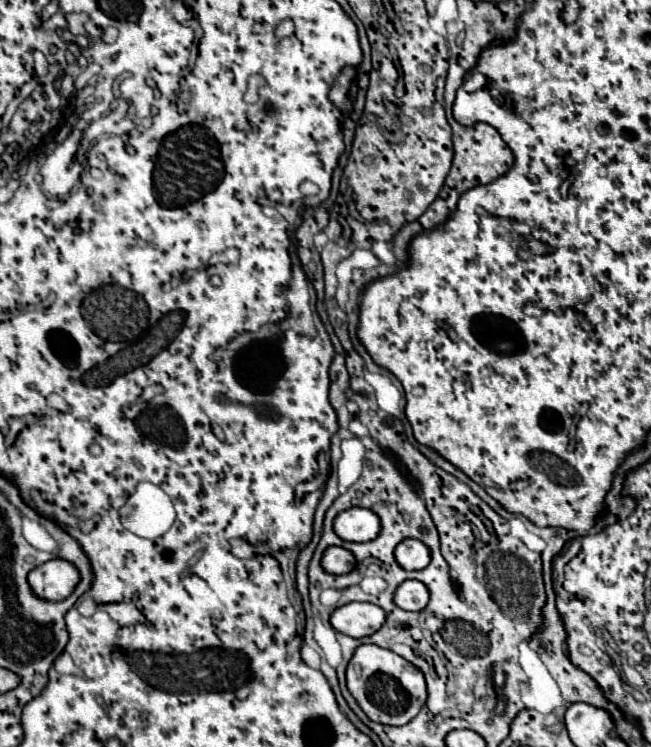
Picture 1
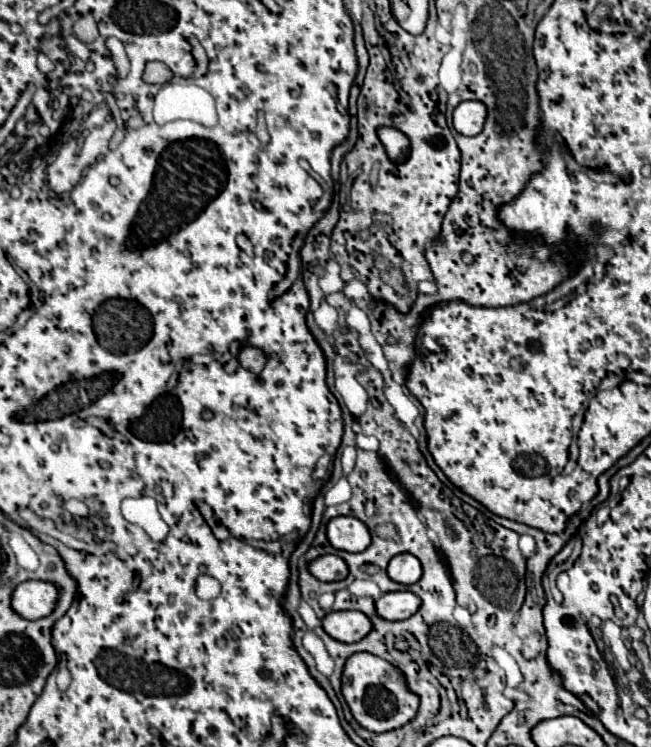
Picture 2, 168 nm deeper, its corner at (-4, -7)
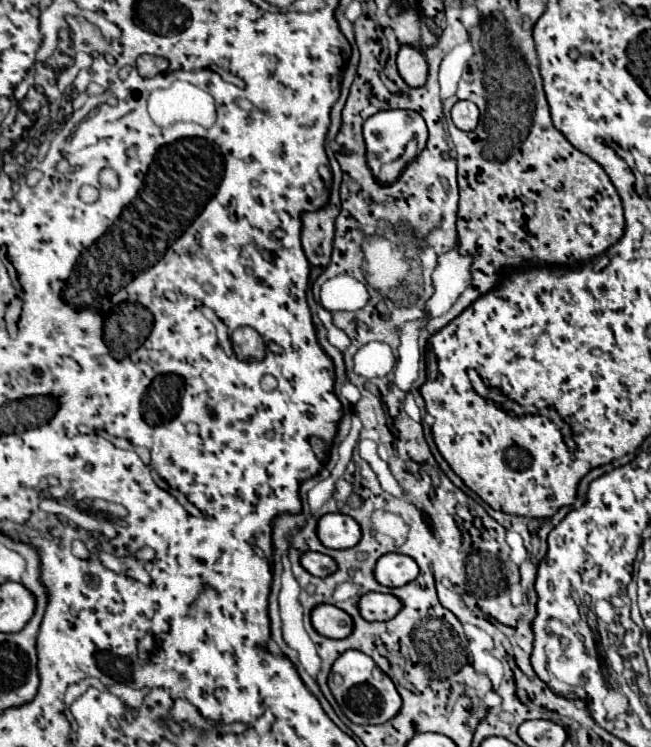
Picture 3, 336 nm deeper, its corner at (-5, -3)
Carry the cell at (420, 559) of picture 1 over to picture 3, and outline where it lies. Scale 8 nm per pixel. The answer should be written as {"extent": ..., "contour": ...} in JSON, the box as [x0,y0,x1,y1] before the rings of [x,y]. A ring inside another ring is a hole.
{"extent":[373,554,419,588],"contour":[[[385,554],[377,560],[373,574],[379,584],[397,588],[397,586],[405,586],[407,580],[415,580],[419,568],[415,560],[405,554]]]}

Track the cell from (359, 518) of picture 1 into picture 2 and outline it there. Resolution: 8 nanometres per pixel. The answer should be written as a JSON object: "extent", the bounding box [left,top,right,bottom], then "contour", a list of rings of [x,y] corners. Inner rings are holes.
{"extent":[328,516,370,552],"contour":[[[338,516],[328,522],[328,540],[334,548],[346,552],[362,552],[370,546],[368,526],[354,516]]]}

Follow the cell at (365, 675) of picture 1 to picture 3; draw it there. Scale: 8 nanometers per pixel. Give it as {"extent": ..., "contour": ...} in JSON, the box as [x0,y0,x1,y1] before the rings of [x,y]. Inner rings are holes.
{"extent":[327,650,401,724],"contour":[[[347,650],[333,662],[327,684],[343,714],[353,724],[383,724],[401,710],[401,696],[395,684],[377,668],[377,664],[367,654],[359,650]]]}

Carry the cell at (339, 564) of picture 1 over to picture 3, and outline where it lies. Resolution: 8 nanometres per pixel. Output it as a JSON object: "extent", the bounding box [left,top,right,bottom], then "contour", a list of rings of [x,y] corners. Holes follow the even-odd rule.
{"extent":[299,552,335,576],"contour":[[[305,552],[299,562],[313,576],[327,576],[335,572],[335,560],[319,552]]]}

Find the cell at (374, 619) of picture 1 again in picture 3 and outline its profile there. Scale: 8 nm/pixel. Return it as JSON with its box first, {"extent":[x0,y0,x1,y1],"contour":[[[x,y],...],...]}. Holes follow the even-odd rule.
{"extent":[311,604,353,638],"contour":[[[319,604],[311,610],[311,624],[315,630],[327,638],[347,638],[353,630],[351,616],[333,604]]]}

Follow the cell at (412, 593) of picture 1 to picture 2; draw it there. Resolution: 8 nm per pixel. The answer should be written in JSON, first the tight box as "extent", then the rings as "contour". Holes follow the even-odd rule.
{"extent":[376,590,422,620],"contour":[[[406,590],[406,592],[388,592],[382,594],[376,602],[376,612],[386,620],[406,620],[420,610],[422,600]]]}

